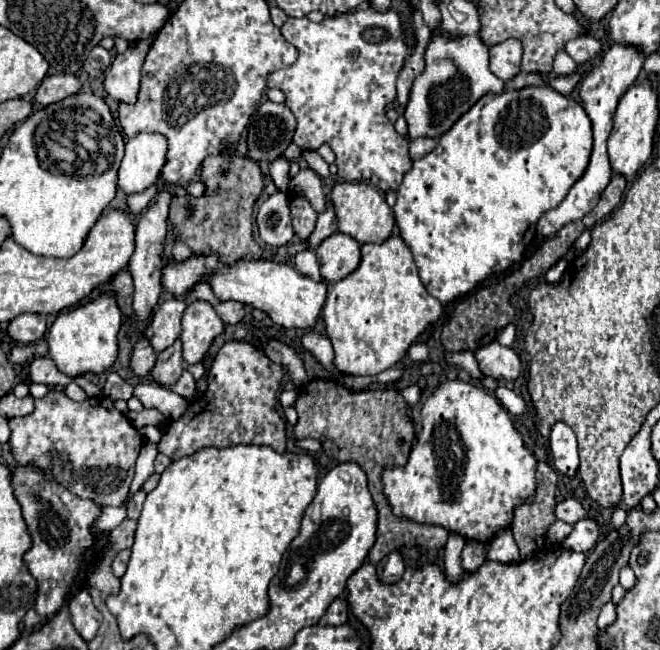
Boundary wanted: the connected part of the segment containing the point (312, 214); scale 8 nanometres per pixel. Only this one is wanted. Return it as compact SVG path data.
M301 196L291 200L291 218L293 218L293 230L301 240L307 240L313 230L315 230L315 222L317 222L317 212L309 206L307 200L303 200Z

